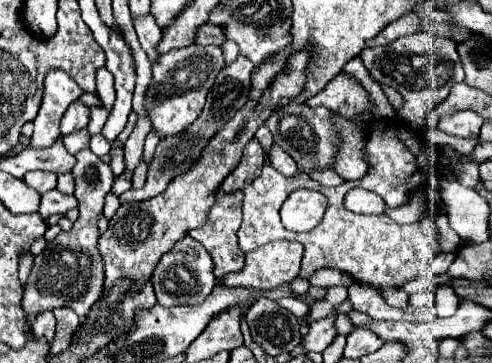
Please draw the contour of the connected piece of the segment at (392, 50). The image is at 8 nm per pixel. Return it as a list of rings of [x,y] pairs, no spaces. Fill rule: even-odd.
[[[424,31],[400,37],[386,47],[364,49],[360,57],[378,83],[396,89],[404,97],[404,107],[398,115],[416,129],[426,127],[426,113],[448,97],[450,85],[464,81],[464,69],[456,43],[448,37],[436,37]]]

